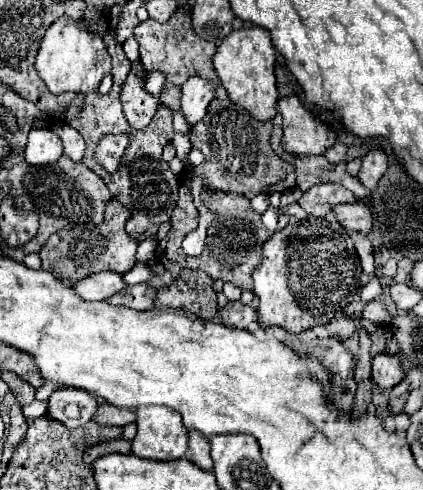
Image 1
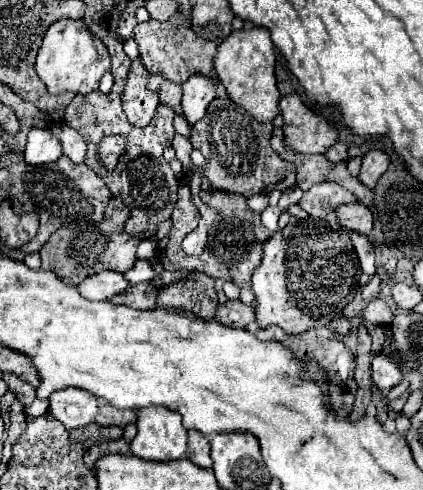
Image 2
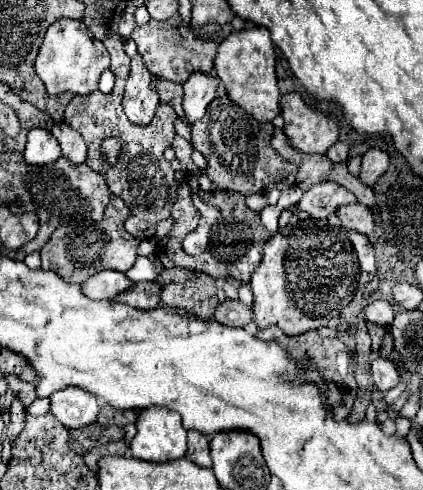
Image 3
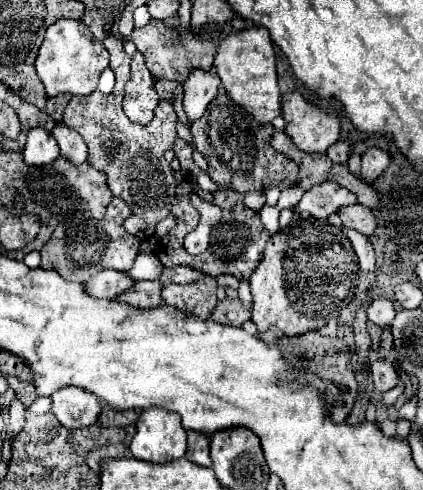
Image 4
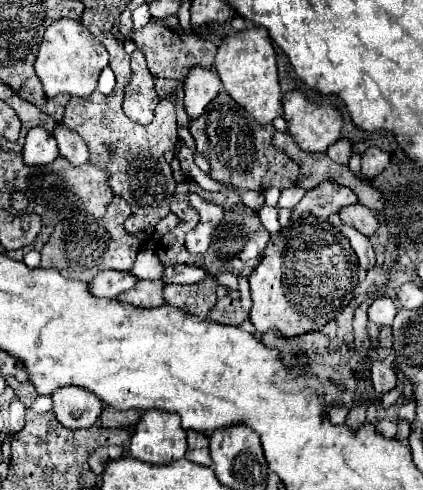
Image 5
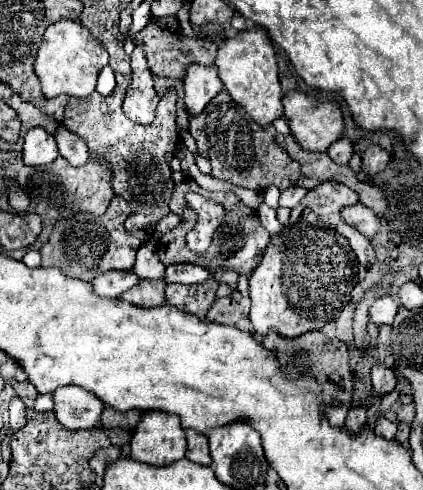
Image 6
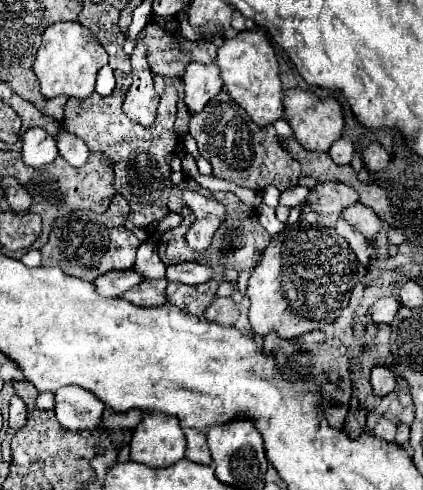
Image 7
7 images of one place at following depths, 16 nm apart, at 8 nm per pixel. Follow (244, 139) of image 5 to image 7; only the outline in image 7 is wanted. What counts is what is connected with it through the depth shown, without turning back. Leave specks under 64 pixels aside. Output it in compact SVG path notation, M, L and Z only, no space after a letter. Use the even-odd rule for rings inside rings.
M226 90L214 96L206 108L192 116L190 134L198 144L200 156L208 158L212 164L212 176L230 180L238 186L262 190L274 184L280 192L298 184L300 164L292 160L292 156L276 142L274 126L258 126L252 124L252 118L240 108Z

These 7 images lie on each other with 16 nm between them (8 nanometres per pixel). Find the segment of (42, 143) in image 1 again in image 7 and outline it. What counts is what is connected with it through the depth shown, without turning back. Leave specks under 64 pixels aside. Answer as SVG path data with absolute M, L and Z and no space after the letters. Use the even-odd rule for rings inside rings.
M30 128L24 134L24 146L22 146L24 164L38 168L50 164L56 156L58 156L56 140L44 128Z

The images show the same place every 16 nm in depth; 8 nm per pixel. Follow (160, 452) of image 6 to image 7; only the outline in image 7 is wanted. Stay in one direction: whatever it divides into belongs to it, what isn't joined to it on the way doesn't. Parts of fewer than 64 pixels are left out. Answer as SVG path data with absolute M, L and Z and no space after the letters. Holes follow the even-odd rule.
M150 412L134 428L130 458L154 468L170 466L184 458L186 438L180 420L170 414Z

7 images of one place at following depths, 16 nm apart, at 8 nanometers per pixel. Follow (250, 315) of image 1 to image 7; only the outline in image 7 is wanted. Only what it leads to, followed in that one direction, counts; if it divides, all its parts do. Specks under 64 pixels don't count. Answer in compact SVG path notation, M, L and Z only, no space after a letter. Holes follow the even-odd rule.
M216 298L206 310L206 318L210 322L224 324L224 326L234 326L238 316L240 312L236 310L236 306L230 306L230 298Z

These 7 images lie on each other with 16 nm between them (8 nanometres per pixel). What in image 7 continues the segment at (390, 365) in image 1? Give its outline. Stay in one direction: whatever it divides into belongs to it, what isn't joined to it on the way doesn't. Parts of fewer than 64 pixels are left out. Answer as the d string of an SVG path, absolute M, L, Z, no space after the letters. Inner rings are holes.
M376 364L372 368L372 388L376 396L386 396L396 388L396 376L386 364Z

